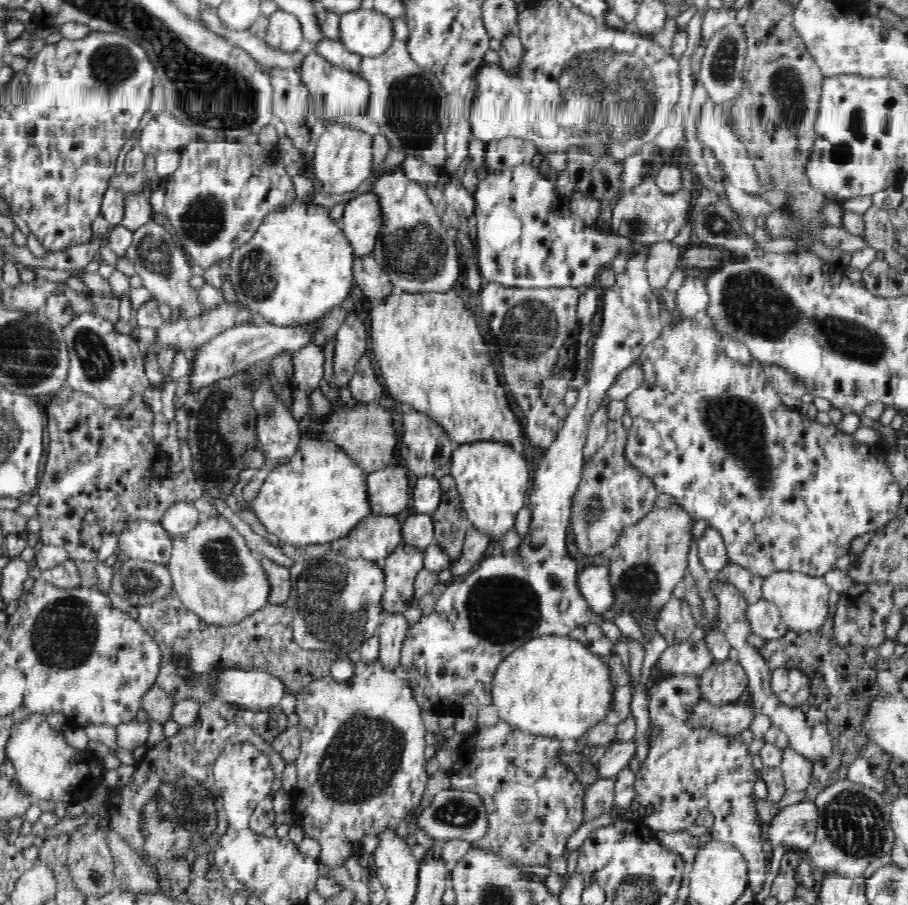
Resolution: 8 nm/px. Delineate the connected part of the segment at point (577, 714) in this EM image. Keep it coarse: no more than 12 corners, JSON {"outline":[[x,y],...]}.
{"outline":[[568,635],[498,665],[491,699],[511,727],[577,741],[604,721],[604,658]]}

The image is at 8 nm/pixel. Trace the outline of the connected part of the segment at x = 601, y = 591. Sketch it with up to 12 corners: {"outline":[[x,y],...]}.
{"outline":[[605,561],[583,563],[576,583],[593,613],[614,604]]}

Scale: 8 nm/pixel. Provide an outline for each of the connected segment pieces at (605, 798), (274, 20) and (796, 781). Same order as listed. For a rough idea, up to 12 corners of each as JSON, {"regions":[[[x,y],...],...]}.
{"regions":[[[615,779],[585,791],[582,823],[611,812]],[[279,9],[269,18],[266,43],[295,52],[304,40],[294,14]],[[789,746],[780,768],[785,788],[804,791],[813,776],[810,761]]]}

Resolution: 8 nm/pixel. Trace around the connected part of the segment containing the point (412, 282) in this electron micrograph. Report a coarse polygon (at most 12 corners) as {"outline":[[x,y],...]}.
{"outline":[[401,164],[374,180],[372,258],[404,292],[451,292],[459,254]]}

